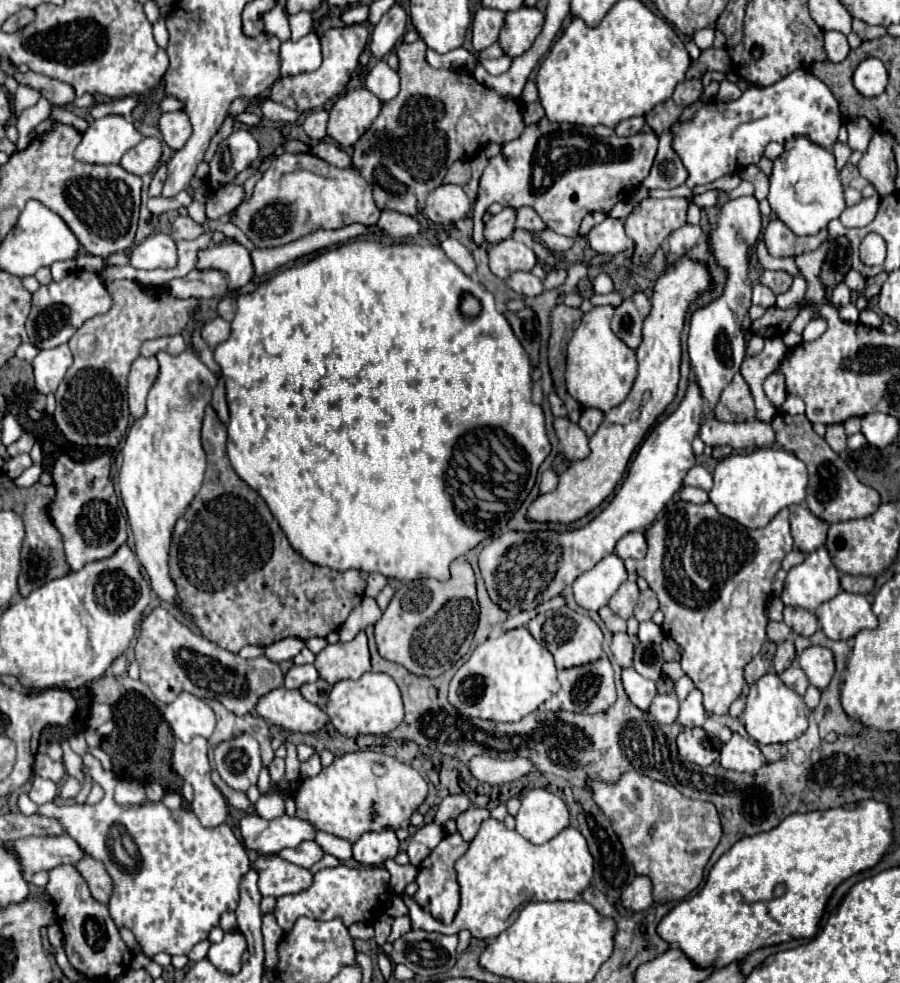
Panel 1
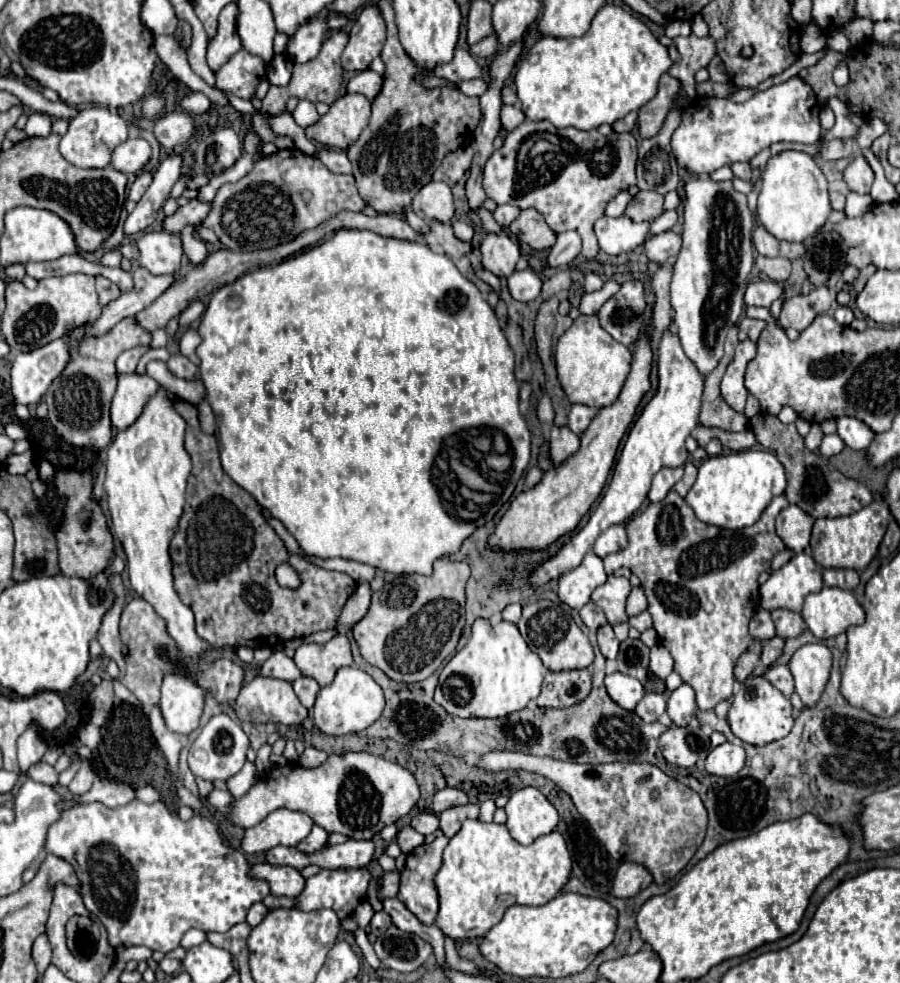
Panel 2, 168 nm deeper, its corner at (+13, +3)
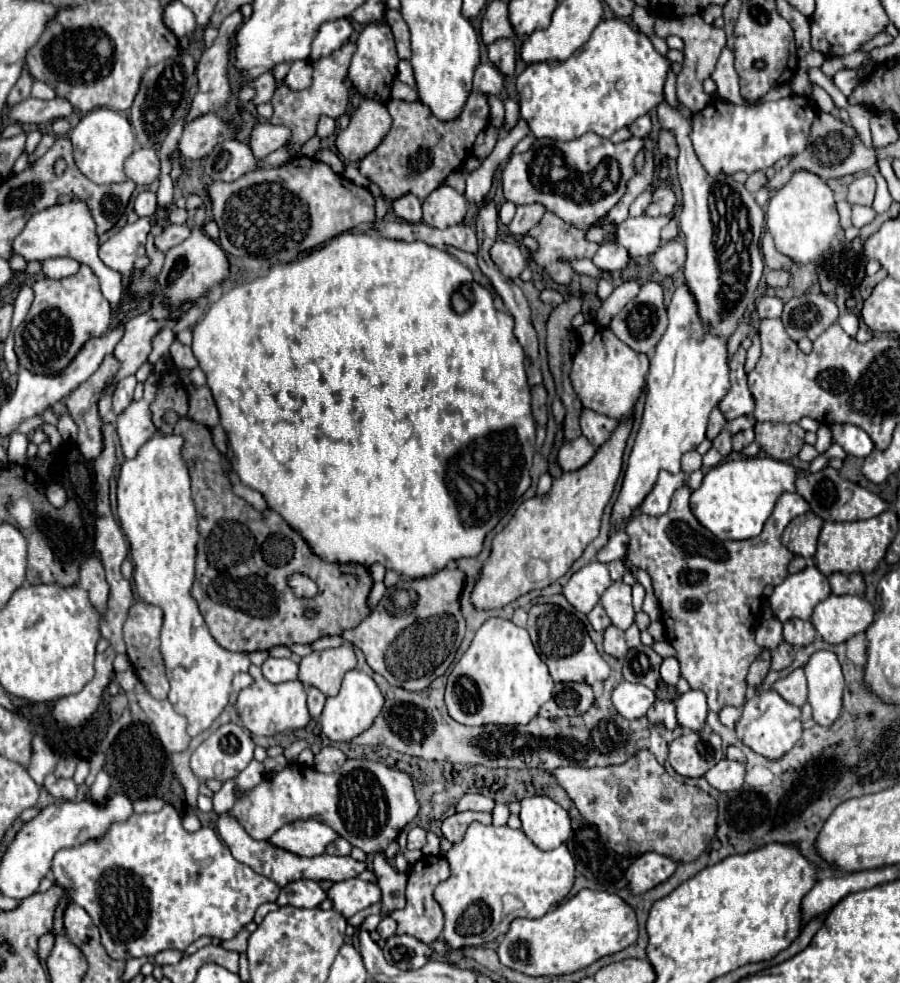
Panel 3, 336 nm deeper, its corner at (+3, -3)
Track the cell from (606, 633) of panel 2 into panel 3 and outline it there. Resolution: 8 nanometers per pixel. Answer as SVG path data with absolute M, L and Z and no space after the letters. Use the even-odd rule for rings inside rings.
M609 625L605 631L605 641L603 641L603 649L605 653L623 659L623 655L627 655L627 643L625 643L625 633L621 629L617 629L615 625Z

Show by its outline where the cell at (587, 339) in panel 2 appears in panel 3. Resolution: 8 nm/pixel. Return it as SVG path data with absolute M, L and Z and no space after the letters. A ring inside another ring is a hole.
M603 329L597 331L589 343L583 343L579 347L579 351L573 357L569 377L583 407L607 417L621 419L633 413L633 407L643 391L647 371L649 371L647 355L633 351L623 341L619 341L609 329Z

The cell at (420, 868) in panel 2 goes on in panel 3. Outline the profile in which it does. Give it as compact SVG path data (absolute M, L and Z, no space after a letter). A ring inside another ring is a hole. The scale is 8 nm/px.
M423 855L411 867L409 881L407 881L407 905L405 905L405 909L399 909L399 911L391 913L391 917L397 921L397 933L399 935L405 933L405 935L417 937L419 941L423 941L427 945L431 941L435 941L437 937L441 937L441 931L443 931L443 911L441 911L441 905L435 901L433 891L447 877L449 877L449 863L441 855Z

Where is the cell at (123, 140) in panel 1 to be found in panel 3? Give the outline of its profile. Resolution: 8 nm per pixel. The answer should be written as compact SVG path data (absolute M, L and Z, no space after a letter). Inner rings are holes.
M95 109L79 121L79 125L69 133L69 139L75 151L75 165L87 179L99 185L121 183L127 179L123 173L123 163L135 149L135 135L125 115L111 109Z

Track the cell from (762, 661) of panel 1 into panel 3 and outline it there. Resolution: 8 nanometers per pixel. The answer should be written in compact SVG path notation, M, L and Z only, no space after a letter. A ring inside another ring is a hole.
M755 659L751 669L749 669L749 675L747 675L747 685L749 687L759 687L763 683L767 671L769 671L769 663L763 661L763 659Z

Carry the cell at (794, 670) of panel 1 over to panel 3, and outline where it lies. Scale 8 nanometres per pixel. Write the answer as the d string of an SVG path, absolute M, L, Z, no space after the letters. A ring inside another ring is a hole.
M795 669L793 673L789 673L783 679L777 679L773 683L773 689L789 703L801 707L807 701L807 681L805 681L805 673L803 669Z

